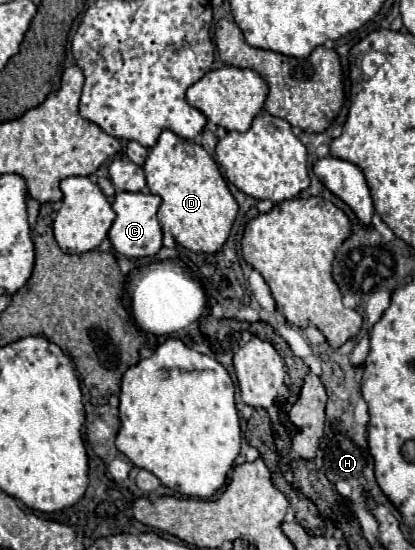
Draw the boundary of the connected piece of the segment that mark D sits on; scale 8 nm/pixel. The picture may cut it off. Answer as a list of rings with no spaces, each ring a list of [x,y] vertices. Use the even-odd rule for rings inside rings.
[[[162,130],[158,142],[148,148],[148,160],[142,168],[150,192],[162,198],[156,214],[162,230],[172,232],[174,240],[192,252],[220,252],[228,240],[238,204],[230,194],[214,158],[196,142],[184,140],[172,130]]]

